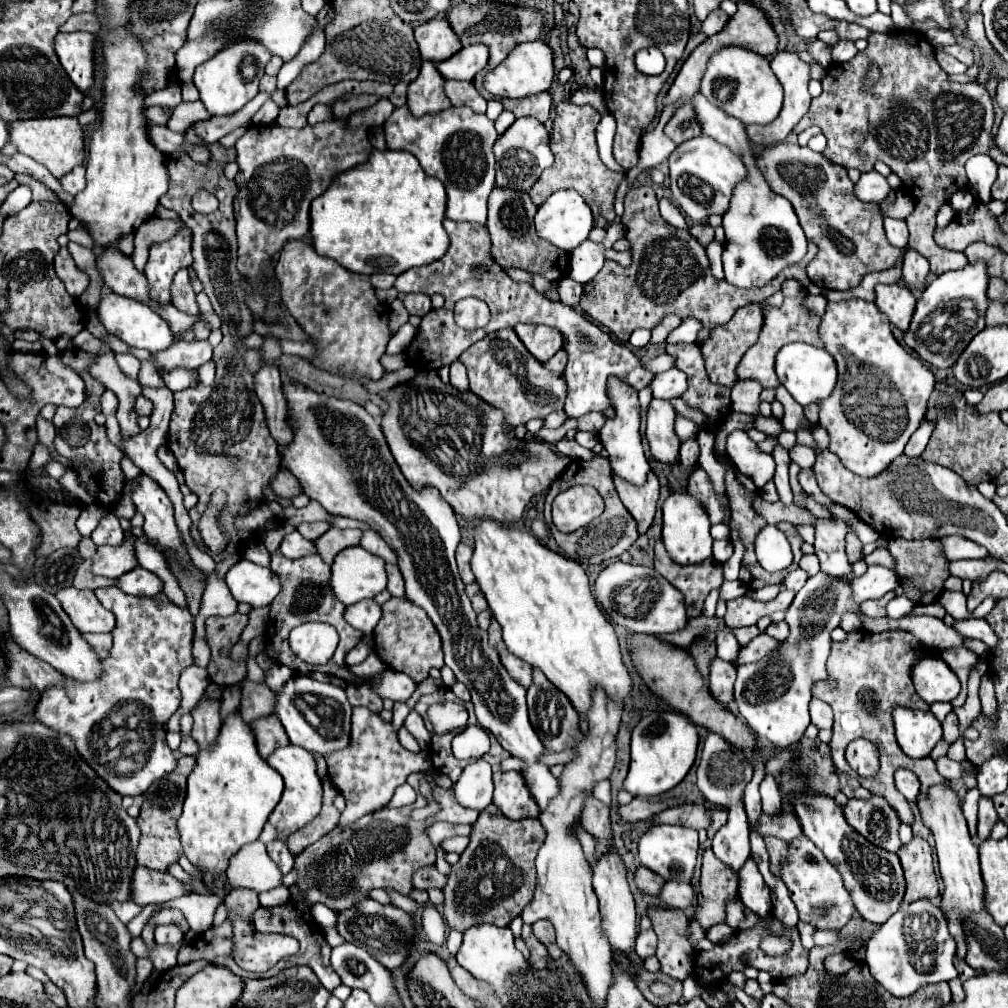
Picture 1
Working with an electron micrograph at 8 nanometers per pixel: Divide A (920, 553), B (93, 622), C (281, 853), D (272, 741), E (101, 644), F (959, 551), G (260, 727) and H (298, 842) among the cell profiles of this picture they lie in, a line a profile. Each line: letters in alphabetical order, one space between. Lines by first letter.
A
B
C
D G
E
F
H

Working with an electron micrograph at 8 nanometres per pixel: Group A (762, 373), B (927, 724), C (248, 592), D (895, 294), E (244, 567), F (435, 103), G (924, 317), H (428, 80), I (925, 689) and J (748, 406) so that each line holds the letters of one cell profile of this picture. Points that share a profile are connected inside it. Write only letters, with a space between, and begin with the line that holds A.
A
B
C E
D
F H
G
I
J

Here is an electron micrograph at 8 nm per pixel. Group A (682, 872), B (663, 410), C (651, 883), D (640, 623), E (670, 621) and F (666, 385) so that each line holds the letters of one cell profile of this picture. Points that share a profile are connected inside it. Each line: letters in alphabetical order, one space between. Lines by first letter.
A
B
C
D E
F

